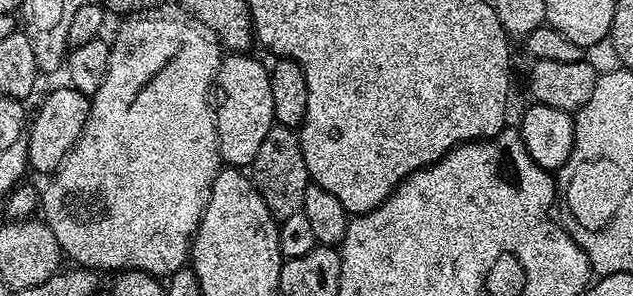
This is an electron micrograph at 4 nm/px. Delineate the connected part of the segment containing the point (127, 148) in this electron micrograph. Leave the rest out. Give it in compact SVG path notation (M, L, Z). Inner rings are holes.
M130 16L125 19L126 22L118 30L118 35L112 38L110 42L110 59L108 60L108 72L104 76L104 84L100 84L100 88L90 99L90 111L88 112L88 120L84 124L84 132L80 132L80 140L76 140L76 144L68 152L68 156L64 156L64 160L60 164L60 168L56 168L54 173L49 175L46 191L43 189L40 194L40 214L48 224L48 228L52 228L53 234L56 236L56 244L60 244L63 255L67 259L70 258L71 263L77 264L79 267L87 270L96 270L105 272L105 270L114 270L113 272L121 272L124 270L143 270L146 274L153 274L159 280L169 278L172 272L183 269L187 265L188 255L190 252L190 244L194 241L194 233L198 231L200 220L204 216L204 208L208 208L208 196L212 196L212 184L216 180L220 169L220 159L218 156L218 129L214 127L215 111L212 109L212 98L210 102L210 90L212 94L212 83L218 76L218 65L223 60L224 54L220 49L219 43L212 40L211 35L205 29L199 28L193 21L185 20L181 22L178 18L146 18L150 16Z

